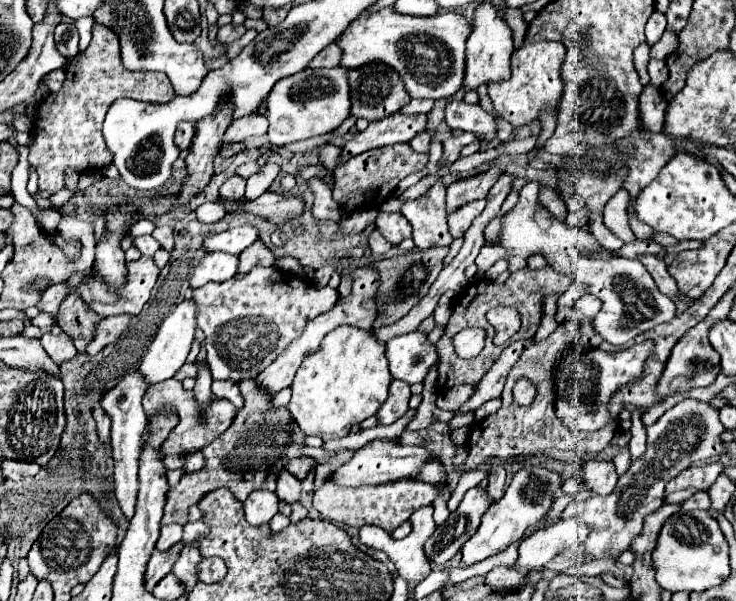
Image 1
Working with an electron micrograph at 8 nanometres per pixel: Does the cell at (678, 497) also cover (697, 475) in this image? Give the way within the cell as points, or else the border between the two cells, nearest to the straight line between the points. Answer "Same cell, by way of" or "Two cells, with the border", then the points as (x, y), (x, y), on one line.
Two cells, with the border (665, 491), (673, 493), (676, 491), (689, 489), (691, 487), (694, 487), (699, 491)

